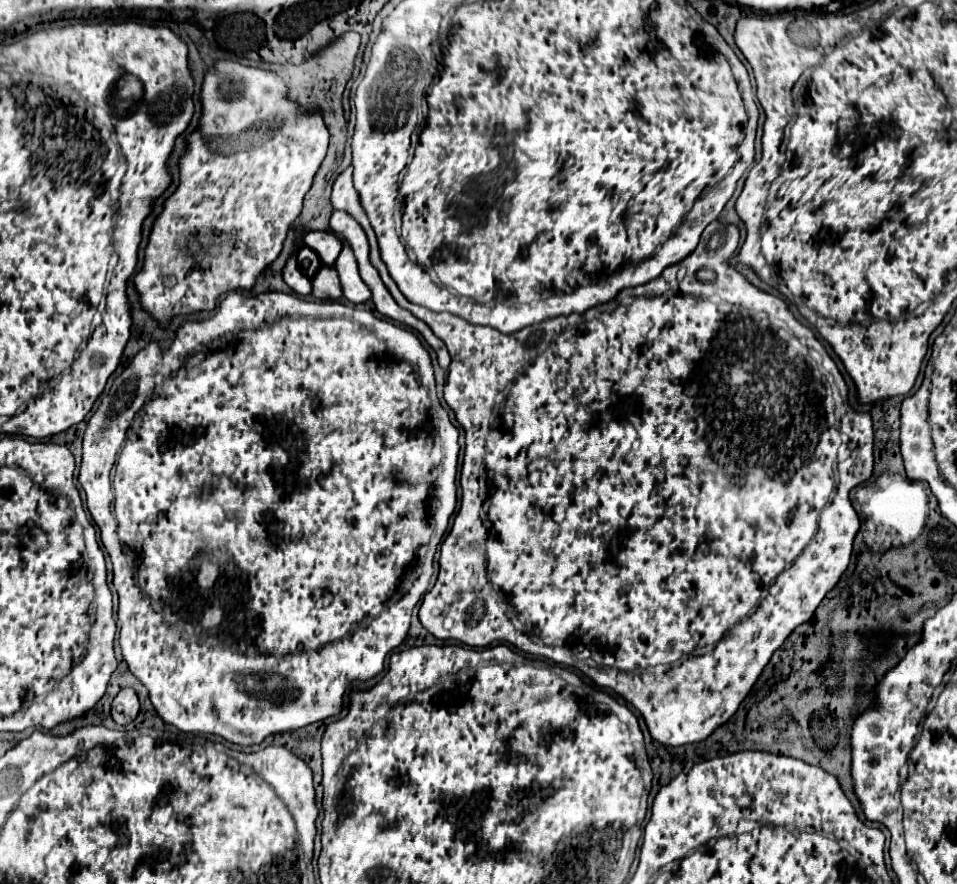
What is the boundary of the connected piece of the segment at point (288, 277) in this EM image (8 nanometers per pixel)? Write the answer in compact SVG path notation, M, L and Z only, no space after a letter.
M292 256L284 268L284 280L286 284L300 296L310 296L312 294L312 282L298 270L296 258Z

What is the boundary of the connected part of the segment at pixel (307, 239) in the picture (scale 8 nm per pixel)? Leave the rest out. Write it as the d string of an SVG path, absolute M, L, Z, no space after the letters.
M318 230L308 232L304 236L304 244L320 256L324 266L334 266L342 248L340 238L336 238L332 232L318 232Z

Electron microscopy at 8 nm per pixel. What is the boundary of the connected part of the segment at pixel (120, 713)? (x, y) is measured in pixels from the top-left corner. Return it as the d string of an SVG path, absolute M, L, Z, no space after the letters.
M124 688L116 694L116 698L112 702L112 718L116 724L120 724L120 726L130 724L136 718L138 710L140 710L138 694L132 688Z

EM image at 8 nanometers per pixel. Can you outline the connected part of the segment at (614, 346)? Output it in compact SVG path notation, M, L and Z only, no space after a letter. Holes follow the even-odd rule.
M352 168L344 170L336 182L334 182L334 188L332 188L332 204L340 204L340 210L348 212L366 232L368 236L368 242L370 242L370 262L376 266L376 270L380 272L386 288L390 290L390 294L394 296L394 300L410 310L416 318L424 320L432 330L434 334L446 344L450 356L452 356L452 364L448 368L448 376L446 376L446 386L444 386L444 400L446 404L454 410L456 414L456 420L458 424L464 428L464 436L466 436L466 452L464 452L464 466L462 466L462 476L460 476L460 484L462 484L462 508L458 510L456 518L454 518L454 524L452 524L452 530L450 534L446 536L446 540L442 542L442 550L440 550L440 574L436 578L436 584L434 588L424 596L422 600L422 606L420 606L420 622L422 626L434 634L436 638L440 640L458 640L462 644L468 644L468 646L476 646L476 648L484 648L488 644L492 644L492 640L502 640L502 642L510 642L514 644L518 650L522 652L530 652L530 654L536 654L536 656L546 656L550 660L554 660L556 664L566 664L566 666L578 666L586 676L590 676L598 686L606 686L606 688L614 688L620 696L624 696L634 708L640 710L640 714L644 716L646 720L646 726L652 734L654 740L666 744L666 746L684 746L684 744L692 744L692 742L700 742L700 740L706 740L720 724L724 724L734 712L736 708L740 706L740 702L746 698L746 694L750 692L750 688L754 686L754 682L758 680L760 672L764 670L764 666L768 664L770 656L774 654L774 650L778 650L782 646L782 642L792 634L792 630L804 622L808 622L814 614L814 610L818 608L818 604L822 602L822 598L836 586L836 582L840 580L840 576L844 574L844 570L848 568L848 562L850 562L850 554L852 554L852 542L854 542L854 536L860 528L860 520L858 520L858 514L856 510L852 508L852 502L850 502L850 490L856 488L858 484L866 482L873 474L874 456L874 432L872 432L872 420L870 420L870 414L868 412L856 412L848 406L846 402L846 386L844 386L844 380L842 380L842 374L838 372L834 360L828 356L826 348L822 346L822 342L812 334L812 330L804 324L800 324L798 320L794 320L792 312L788 310L786 302L778 296L772 296L772 294L766 294L766 292L760 292L758 288L754 288L752 284L746 282L746 278L730 264L736 248L738 248L738 240L740 240L740 234L738 234L738 228L732 226L732 224L722 224L722 222L712 222L700 236L700 244L698 248L688 256L684 258L684 262L678 262L678 264L672 264L670 268L666 268L660 278L644 284L644 286L636 286L636 288L628 288L624 292L620 292L618 300L614 304L608 304L600 316L588 320L584 316L558 316L558 318L550 318L542 324L532 324L528 328L522 328L514 334L500 334L498 330L492 330L488 326L472 326L468 322L464 322L462 318L454 316L454 314L446 314L446 312L430 312L428 308L422 308L422 306L416 306L412 302L408 302L404 298L404 294L398 290L396 282L390 278L388 274L388 268L386 264L382 262L380 258L380 248L378 248L378 242L376 242L376 234L366 218L366 212L362 210L360 206L360 198L358 198L358 192L354 190L354 184L352 184ZM810 350L820 350L820 362L812 356ZM836 378L836 386L842 388L842 394L844 394L844 400L836 402L834 406L834 392L832 392L832 380ZM846 436L848 442L848 450L850 450L850 456L844 460L844 464L840 468L840 476L838 476L838 484L836 484L836 490L834 490L834 462L836 462L836 452L838 452L838 446L840 446L840 438Z

